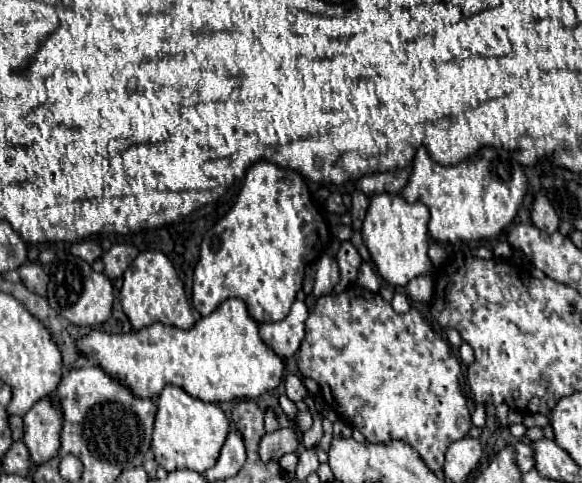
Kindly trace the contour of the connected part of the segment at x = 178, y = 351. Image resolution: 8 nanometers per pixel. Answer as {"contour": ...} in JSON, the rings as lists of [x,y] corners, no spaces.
{"contour":[[[239,298],[225,300],[215,312],[201,318],[191,330],[179,330],[161,322],[127,334],[91,330],[87,336],[83,336],[83,340],[79,340],[79,352],[83,352],[85,358],[97,362],[105,374],[117,378],[133,392],[133,396],[139,398],[155,398],[165,384],[173,384],[203,402],[231,402],[239,398],[259,398],[263,392],[277,388],[283,378],[283,358],[273,354],[273,350],[263,344],[259,336],[259,324],[249,316],[245,302]]]}

